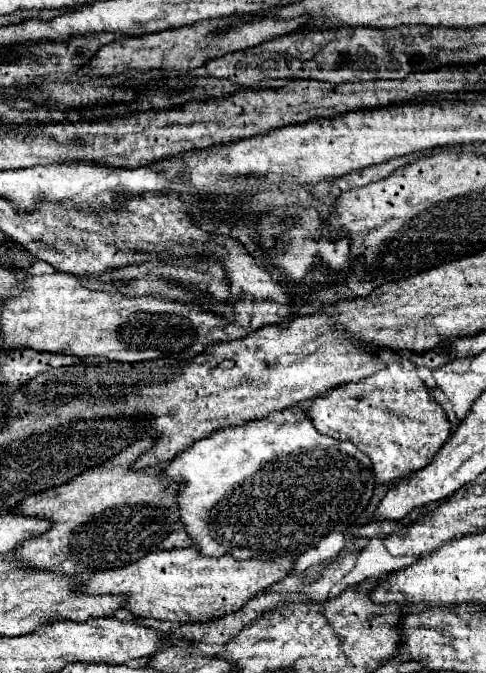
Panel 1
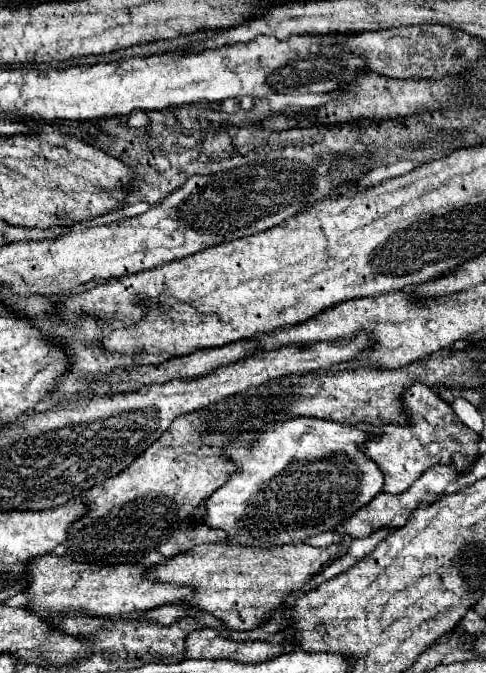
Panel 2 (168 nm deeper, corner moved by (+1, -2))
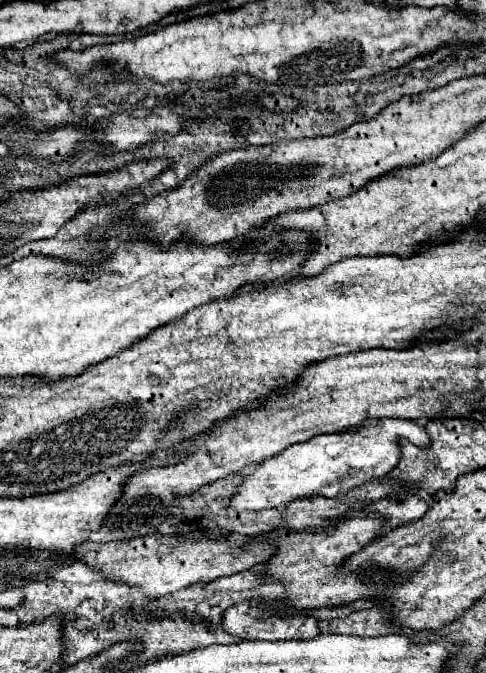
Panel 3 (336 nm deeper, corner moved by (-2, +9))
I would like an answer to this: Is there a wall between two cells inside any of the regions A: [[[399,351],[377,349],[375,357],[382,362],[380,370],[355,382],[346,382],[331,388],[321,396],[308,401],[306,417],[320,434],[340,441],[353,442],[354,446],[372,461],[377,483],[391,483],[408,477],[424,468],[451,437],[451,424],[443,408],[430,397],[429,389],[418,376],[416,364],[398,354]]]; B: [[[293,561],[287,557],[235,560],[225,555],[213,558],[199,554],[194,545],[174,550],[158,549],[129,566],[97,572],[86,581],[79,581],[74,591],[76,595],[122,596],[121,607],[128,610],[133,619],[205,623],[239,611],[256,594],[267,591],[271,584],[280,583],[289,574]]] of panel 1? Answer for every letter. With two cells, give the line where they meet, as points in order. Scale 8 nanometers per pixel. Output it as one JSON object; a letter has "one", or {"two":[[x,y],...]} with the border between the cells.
{"A":"one","B":"one"}

